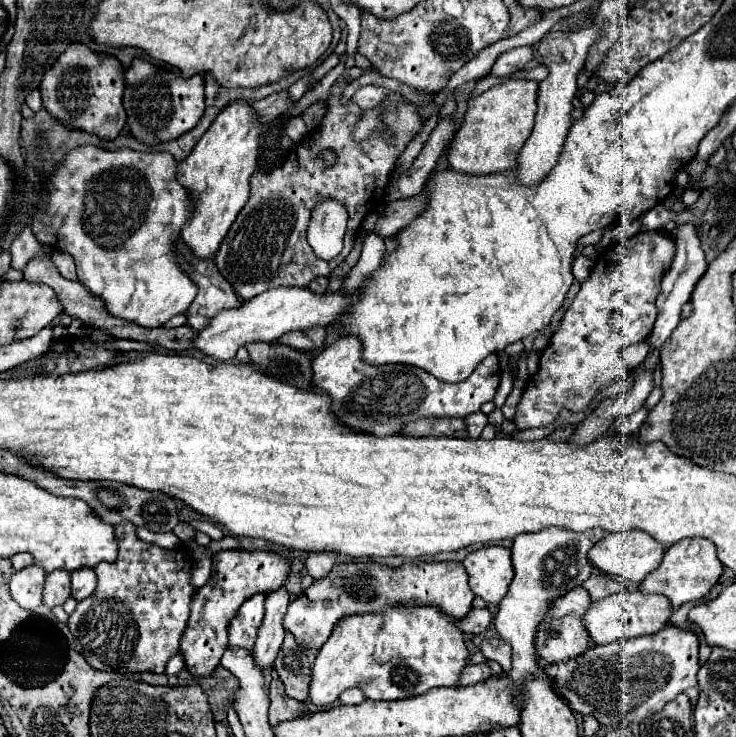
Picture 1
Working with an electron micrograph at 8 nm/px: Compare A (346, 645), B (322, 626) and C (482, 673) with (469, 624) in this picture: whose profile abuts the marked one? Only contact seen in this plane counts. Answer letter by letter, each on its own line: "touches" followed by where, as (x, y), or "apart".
A: touches (459, 627)
B: touches (465, 616)
C: apart

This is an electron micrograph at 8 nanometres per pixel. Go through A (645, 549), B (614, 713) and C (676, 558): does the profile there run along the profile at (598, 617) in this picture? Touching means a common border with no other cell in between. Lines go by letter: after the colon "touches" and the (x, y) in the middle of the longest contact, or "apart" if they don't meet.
A: touches (630, 590)
B: touches (633, 637)
C: touches (657, 594)

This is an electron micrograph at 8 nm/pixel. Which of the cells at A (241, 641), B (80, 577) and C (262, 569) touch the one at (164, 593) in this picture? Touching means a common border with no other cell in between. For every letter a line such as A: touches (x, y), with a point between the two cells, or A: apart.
A: apart
B: touches (95, 586)
C: touches (187, 620)

